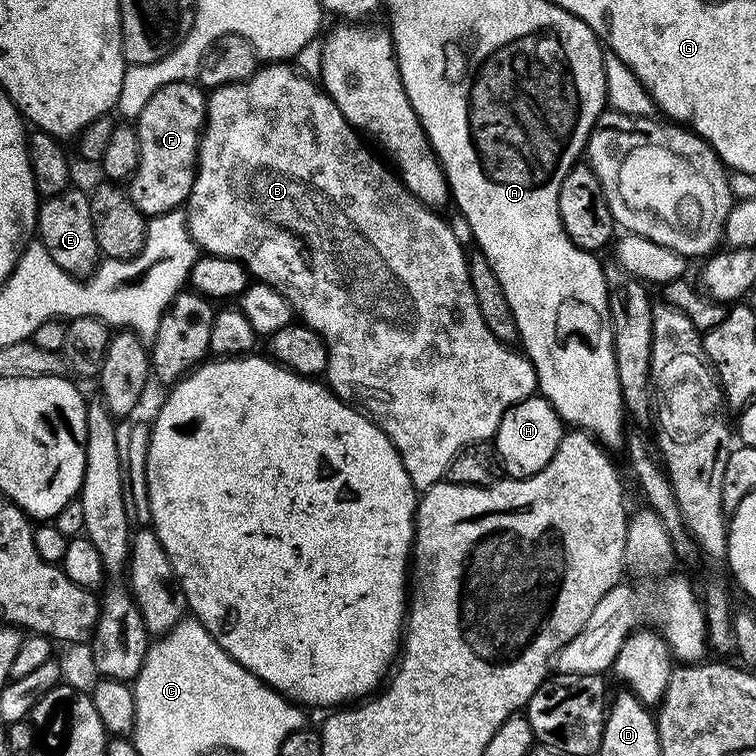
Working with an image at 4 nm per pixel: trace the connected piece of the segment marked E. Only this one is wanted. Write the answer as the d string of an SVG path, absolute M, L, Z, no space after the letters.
M69 188L58 195L47 197L37 207L37 231L39 243L50 254L50 258L62 270L81 278L91 275L99 263L100 255L94 226L90 219L89 193Z

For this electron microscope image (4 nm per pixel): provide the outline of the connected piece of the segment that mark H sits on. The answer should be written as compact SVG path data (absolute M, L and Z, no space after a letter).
M539 394L530 395L522 402L510 406L506 414L502 414L502 422L498 422L494 437L494 447L505 473L514 480L538 474L538 470L542 470L550 462L550 458L554 458L558 442L565 431L564 421Z

